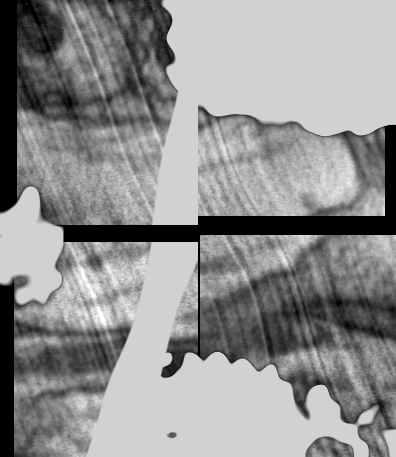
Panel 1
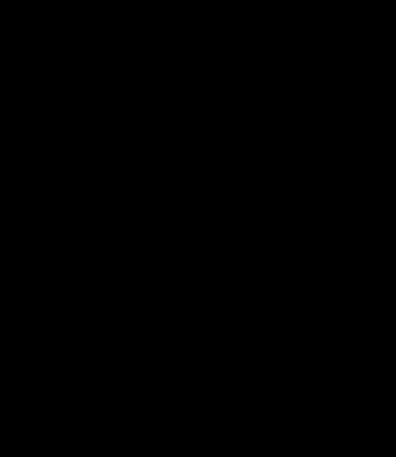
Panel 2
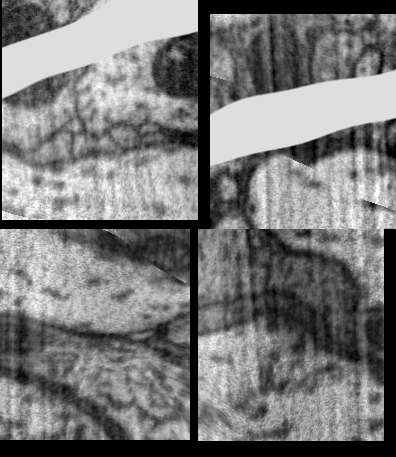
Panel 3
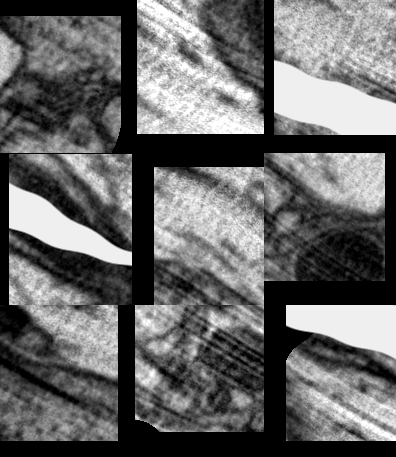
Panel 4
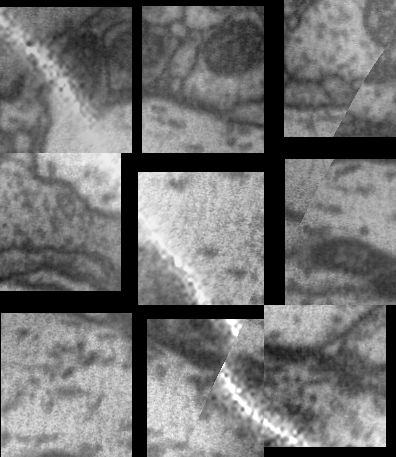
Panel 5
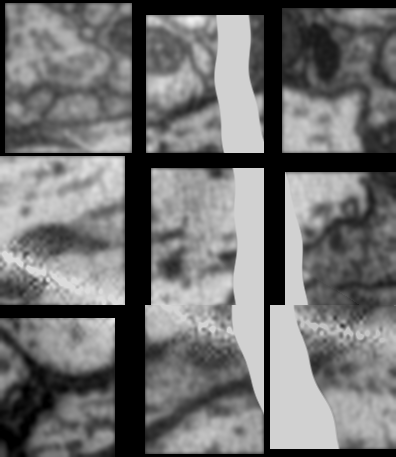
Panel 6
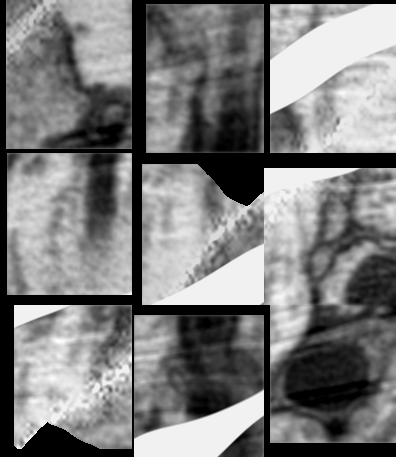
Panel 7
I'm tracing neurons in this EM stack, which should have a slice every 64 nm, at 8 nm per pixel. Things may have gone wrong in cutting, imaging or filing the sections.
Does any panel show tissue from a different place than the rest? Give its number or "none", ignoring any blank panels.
none

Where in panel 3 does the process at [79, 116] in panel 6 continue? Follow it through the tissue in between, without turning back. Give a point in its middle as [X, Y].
[82, 144]

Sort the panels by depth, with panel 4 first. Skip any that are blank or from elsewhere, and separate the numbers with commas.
4, 1, 7, 3, 5, 6

